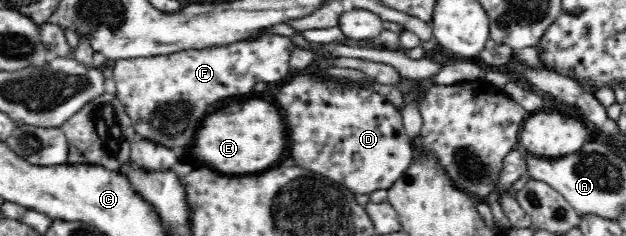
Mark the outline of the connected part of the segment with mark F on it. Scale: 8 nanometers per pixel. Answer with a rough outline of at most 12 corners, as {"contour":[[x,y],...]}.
{"contour":[[264,33],[116,60],[137,137],[192,143],[218,101],[287,80],[294,48]]}

